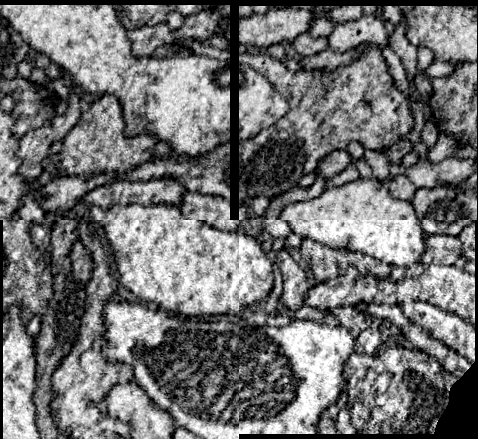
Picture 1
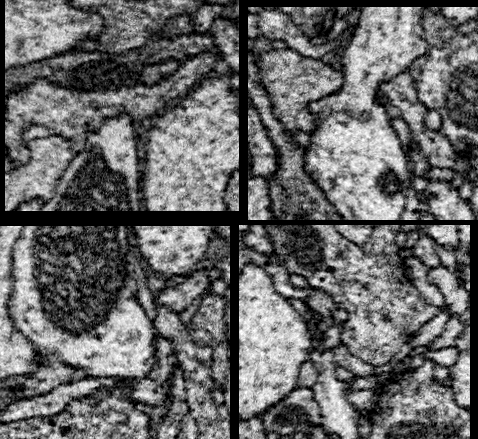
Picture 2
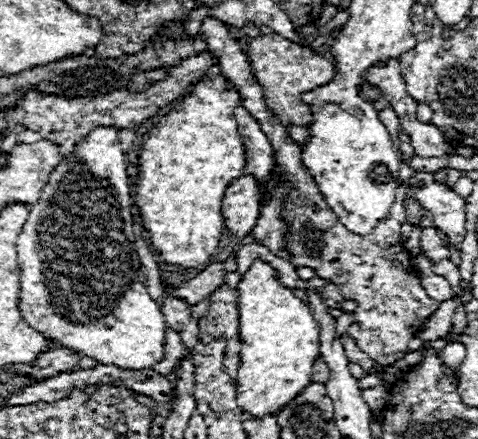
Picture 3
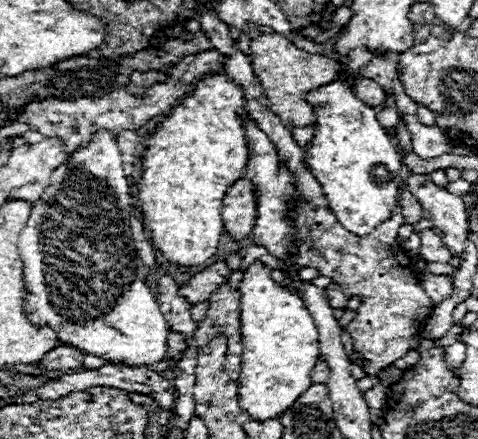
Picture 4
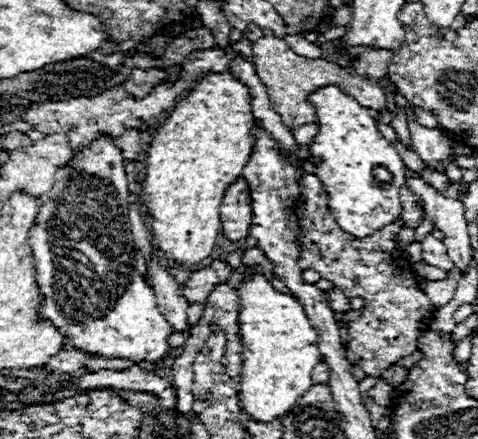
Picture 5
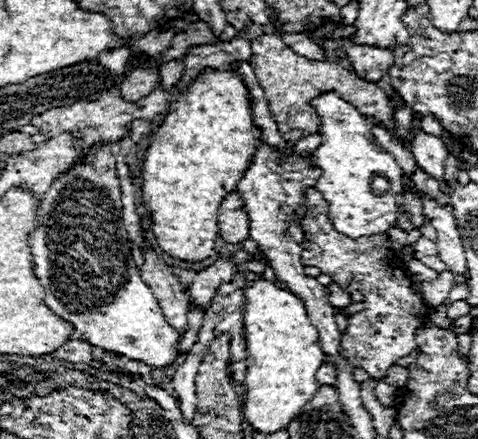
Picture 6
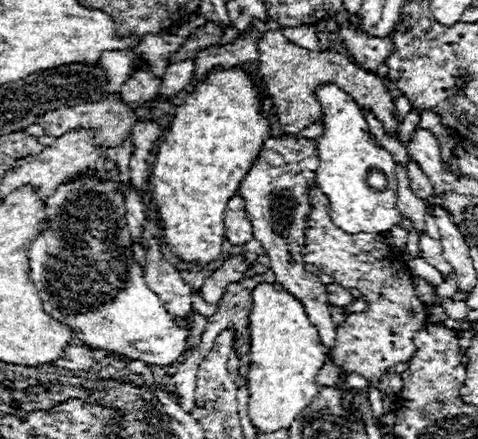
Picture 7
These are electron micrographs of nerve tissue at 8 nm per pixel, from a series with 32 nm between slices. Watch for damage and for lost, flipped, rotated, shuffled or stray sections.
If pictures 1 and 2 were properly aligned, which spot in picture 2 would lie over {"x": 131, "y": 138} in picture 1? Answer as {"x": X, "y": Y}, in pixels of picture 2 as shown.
{"x": 304, "y": 109}

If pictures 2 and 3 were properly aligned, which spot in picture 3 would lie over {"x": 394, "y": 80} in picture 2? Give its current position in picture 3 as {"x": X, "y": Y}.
{"x": 384, "y": 73}

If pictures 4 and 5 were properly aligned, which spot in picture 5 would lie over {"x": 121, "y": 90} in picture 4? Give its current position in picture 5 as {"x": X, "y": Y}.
{"x": 121, "y": 88}

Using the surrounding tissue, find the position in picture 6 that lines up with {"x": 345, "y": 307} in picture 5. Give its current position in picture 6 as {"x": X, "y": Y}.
{"x": 344, "y": 302}

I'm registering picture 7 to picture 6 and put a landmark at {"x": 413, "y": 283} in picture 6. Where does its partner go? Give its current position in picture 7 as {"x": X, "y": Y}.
{"x": 417, "y": 283}

